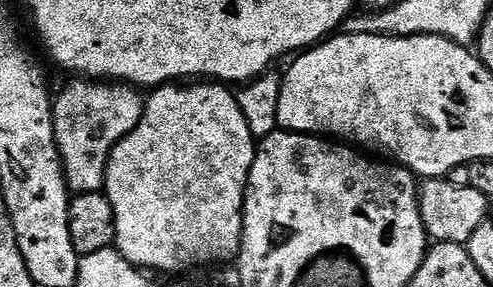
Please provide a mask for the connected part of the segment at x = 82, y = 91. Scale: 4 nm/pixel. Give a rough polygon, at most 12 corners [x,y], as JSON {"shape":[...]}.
{"shape":[[73,78],[53,101],[70,193],[99,192],[139,126],[136,87]]}

